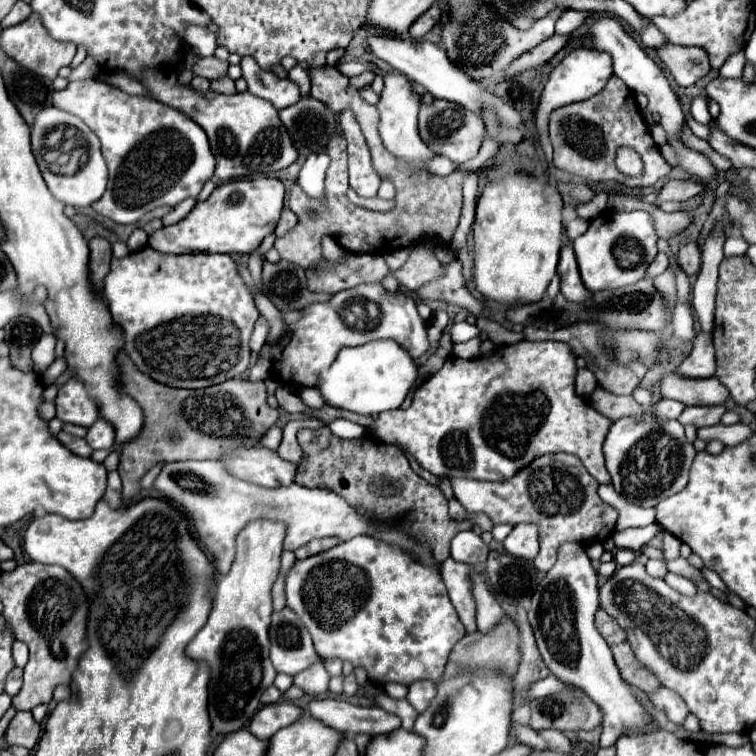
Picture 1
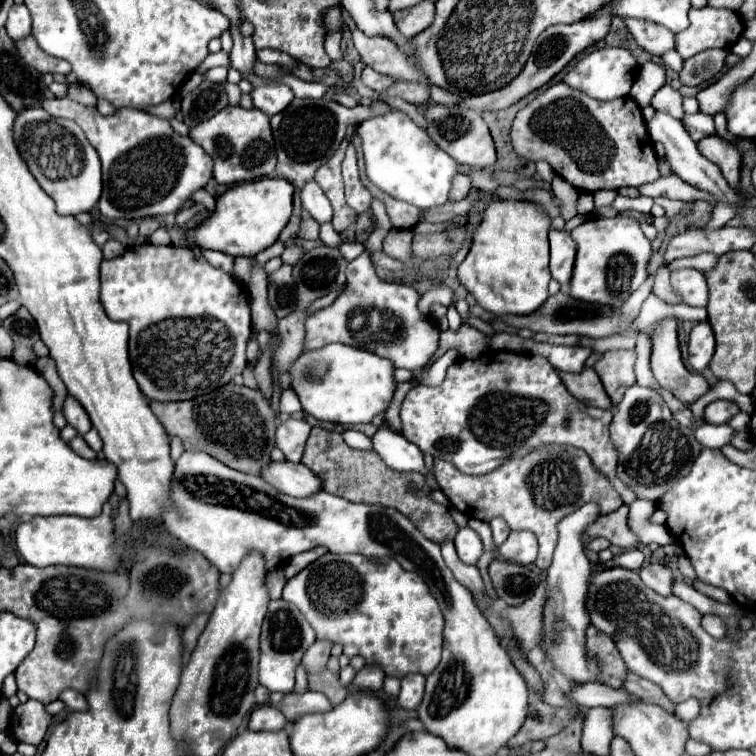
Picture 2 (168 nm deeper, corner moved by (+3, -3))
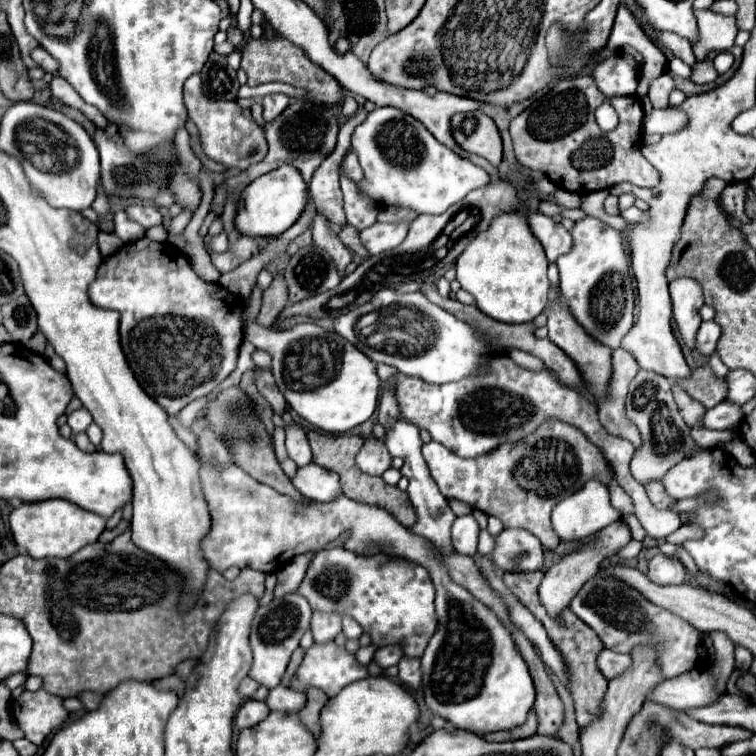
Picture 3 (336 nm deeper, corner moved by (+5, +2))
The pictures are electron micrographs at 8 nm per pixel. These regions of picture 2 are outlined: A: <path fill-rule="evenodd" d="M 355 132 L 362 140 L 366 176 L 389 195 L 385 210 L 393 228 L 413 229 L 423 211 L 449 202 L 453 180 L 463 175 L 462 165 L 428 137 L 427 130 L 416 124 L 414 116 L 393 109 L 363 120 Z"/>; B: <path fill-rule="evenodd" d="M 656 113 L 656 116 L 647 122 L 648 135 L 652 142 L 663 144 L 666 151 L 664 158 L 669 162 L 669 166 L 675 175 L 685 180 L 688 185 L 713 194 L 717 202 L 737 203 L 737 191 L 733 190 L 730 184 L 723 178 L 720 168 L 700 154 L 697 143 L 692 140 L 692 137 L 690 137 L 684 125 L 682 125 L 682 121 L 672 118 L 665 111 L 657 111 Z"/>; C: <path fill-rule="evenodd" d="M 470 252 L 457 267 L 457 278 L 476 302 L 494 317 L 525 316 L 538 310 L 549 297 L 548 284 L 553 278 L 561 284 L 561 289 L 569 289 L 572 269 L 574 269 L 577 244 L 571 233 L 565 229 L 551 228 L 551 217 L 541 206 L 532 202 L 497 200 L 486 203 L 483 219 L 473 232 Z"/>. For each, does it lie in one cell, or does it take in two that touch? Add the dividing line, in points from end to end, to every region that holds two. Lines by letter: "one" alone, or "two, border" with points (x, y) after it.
A: two, border (389, 195), (396, 199), (402, 199), (423, 210)
B: one
C: two, border (551, 228), (547, 236), (549, 252), (548, 269), (552, 277)

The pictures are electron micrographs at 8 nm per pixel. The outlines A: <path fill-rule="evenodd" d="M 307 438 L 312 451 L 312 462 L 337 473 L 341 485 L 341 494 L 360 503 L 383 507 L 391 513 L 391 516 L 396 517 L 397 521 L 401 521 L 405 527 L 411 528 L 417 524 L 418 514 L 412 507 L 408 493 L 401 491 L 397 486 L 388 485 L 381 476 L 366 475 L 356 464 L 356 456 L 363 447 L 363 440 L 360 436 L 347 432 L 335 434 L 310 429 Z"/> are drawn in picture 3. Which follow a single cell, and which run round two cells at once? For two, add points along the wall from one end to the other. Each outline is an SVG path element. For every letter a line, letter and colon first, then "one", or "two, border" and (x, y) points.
A: one

